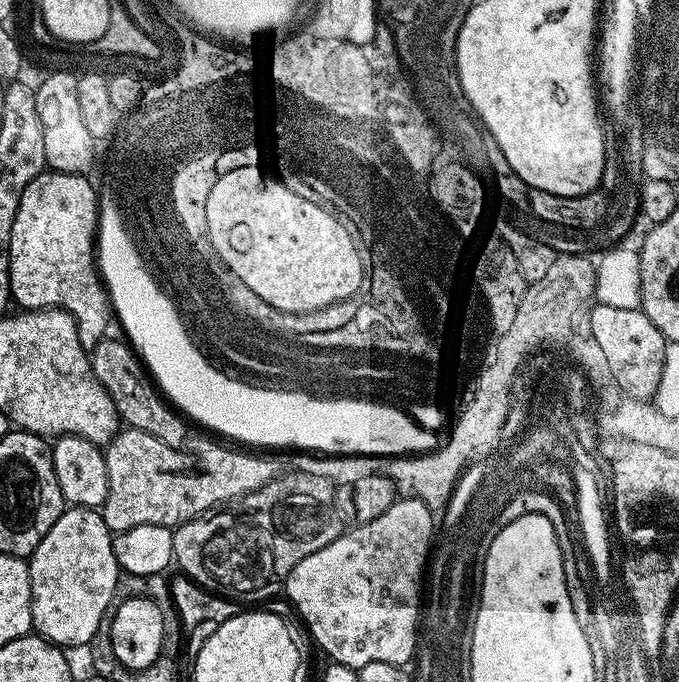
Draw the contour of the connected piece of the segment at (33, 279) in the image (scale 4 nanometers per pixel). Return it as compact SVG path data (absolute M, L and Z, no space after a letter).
M45 170L28 183L20 206L12 223L12 233L8 243L8 286L13 301L20 303L24 310L51 308L48 300L56 300L56 272L60 268L76 268L80 260L76 256L88 256L88 236L94 240L98 236L96 227L96 192L84 176L75 176L72 172L51 172Z

